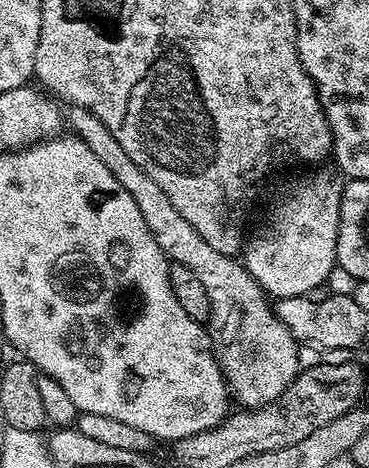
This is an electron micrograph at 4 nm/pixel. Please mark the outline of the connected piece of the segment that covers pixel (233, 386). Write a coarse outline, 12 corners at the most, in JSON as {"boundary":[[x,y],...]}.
{"boundary":[[89,109],[70,130],[133,197],[168,260],[209,289],[232,400],[281,397],[301,347],[236,256],[213,249]]}

